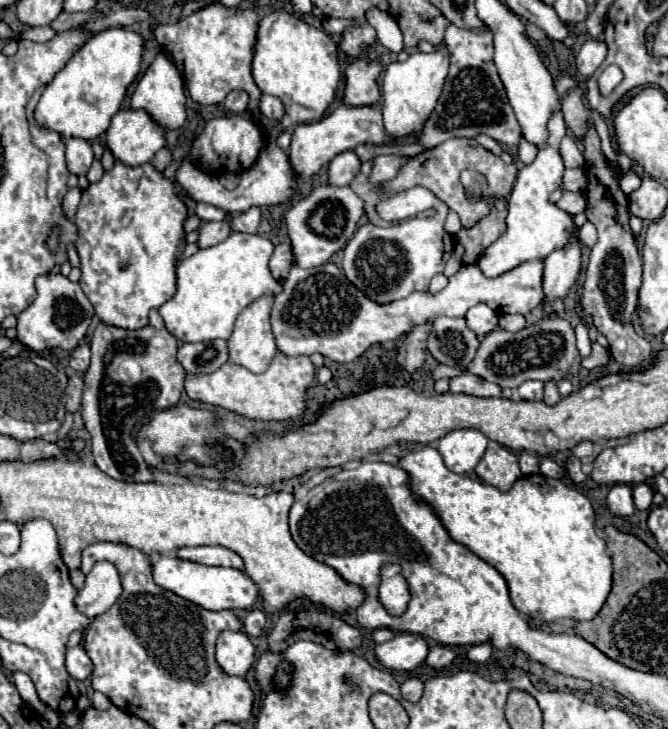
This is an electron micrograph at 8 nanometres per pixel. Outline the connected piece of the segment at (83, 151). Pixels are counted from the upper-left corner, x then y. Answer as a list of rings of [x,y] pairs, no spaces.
[[[81,138],[65,140],[67,146],[67,168],[75,176],[85,176],[93,164],[93,150],[91,144]]]

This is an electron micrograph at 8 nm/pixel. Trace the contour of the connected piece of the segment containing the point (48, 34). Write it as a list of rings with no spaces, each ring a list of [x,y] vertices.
[[[43,26],[43,28],[27,28],[23,36],[19,38],[27,38],[27,40],[33,40],[33,42],[49,42],[57,32],[51,28],[51,26]]]

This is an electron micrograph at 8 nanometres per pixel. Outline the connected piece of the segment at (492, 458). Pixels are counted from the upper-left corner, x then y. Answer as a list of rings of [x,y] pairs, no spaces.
[[[491,446],[483,454],[475,472],[483,482],[499,488],[501,492],[509,490],[513,486],[513,482],[517,478],[521,478],[519,458],[513,452],[509,452],[507,448],[501,448],[501,446]]]

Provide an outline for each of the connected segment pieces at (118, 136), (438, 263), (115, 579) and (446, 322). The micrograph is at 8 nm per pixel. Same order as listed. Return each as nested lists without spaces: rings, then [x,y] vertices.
[[[119,110],[105,132],[105,148],[125,166],[143,166],[151,162],[155,152],[163,146],[163,128],[143,110]]]
[[[437,212],[431,218],[409,218],[403,220],[399,224],[391,224],[387,228],[375,226],[375,224],[365,224],[361,226],[355,236],[349,240],[347,248],[343,250],[343,272],[345,276],[365,294],[369,294],[369,298],[373,298],[375,302],[391,302],[391,300],[399,300],[409,296],[413,290],[425,290],[431,282],[431,278],[439,272],[443,272],[445,268],[445,240],[447,240],[447,232],[443,228],[447,214]]]
[[[97,562],[85,578],[85,586],[75,596],[75,606],[87,618],[105,614],[121,594],[119,572],[111,562]]]
[[[437,318],[427,338],[429,354],[439,362],[467,370],[479,350],[479,338],[469,330],[465,318]]]

